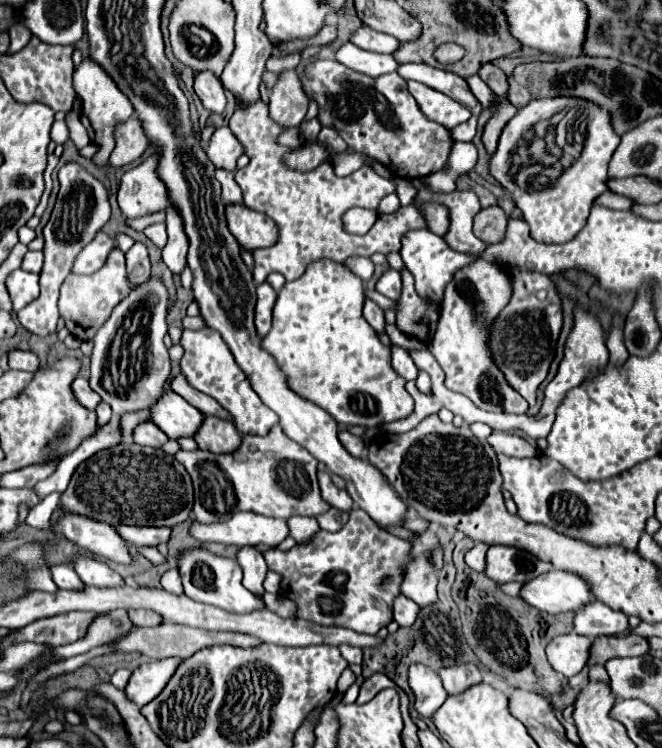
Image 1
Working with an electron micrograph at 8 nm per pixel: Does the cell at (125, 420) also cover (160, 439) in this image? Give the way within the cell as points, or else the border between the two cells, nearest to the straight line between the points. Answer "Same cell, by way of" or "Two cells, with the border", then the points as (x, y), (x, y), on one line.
Two cells, with the border (132, 441), (136, 427), (139, 427), (142, 423), (151, 422)

